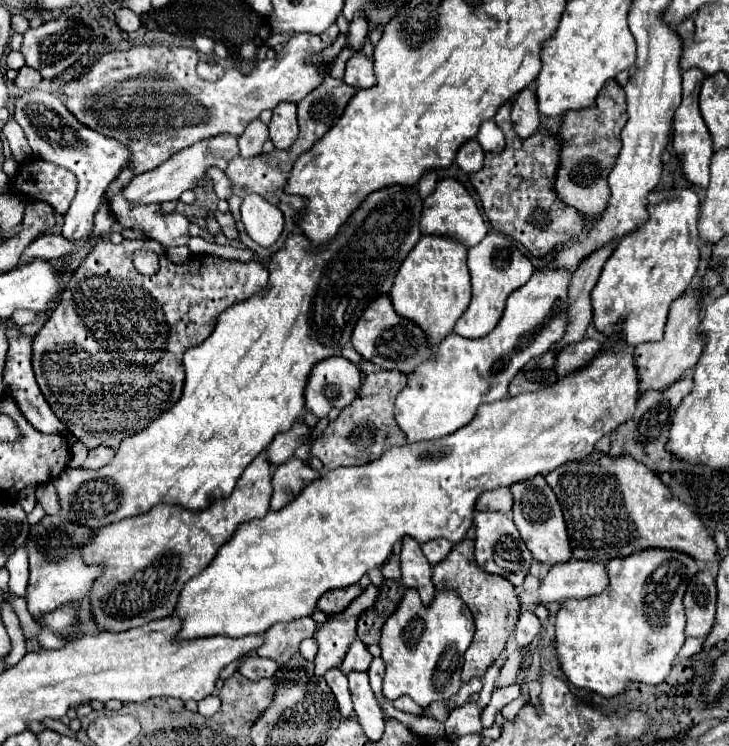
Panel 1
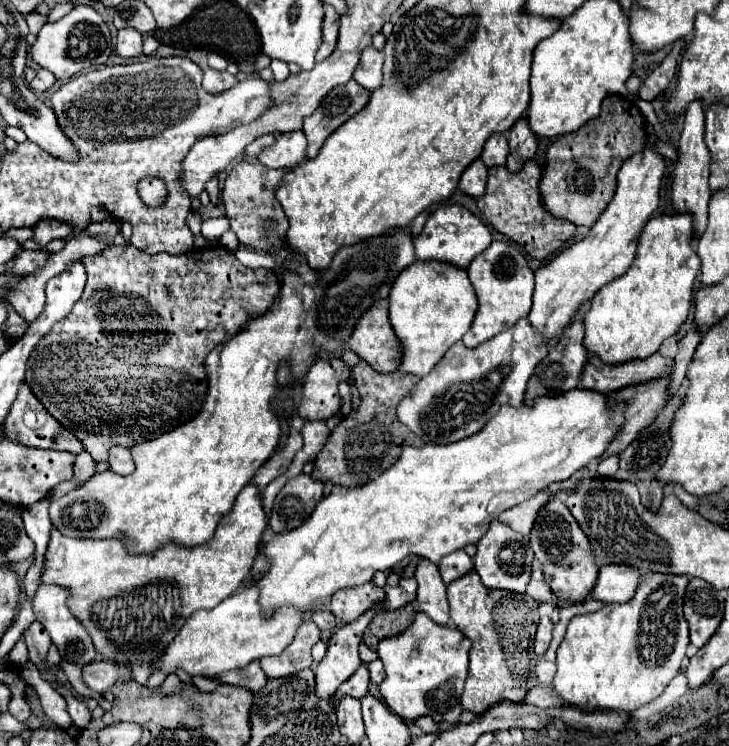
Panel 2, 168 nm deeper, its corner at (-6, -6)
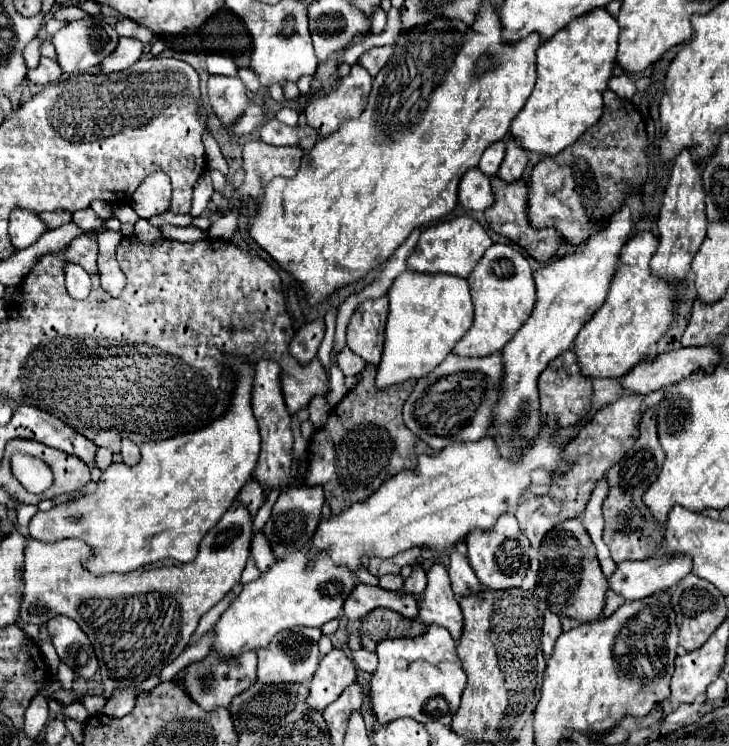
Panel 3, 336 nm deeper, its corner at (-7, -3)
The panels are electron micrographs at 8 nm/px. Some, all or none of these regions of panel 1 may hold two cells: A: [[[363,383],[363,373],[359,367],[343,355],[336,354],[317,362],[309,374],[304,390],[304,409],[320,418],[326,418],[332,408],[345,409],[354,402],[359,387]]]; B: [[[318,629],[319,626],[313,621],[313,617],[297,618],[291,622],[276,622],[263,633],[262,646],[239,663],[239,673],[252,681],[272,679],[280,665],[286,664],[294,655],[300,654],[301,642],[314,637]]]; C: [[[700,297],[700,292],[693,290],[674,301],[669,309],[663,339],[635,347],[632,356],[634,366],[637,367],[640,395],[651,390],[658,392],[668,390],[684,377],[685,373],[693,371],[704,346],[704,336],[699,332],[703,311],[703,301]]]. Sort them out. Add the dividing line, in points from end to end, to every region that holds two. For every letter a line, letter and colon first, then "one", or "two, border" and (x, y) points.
A: one
B: two, border (253, 654), (268, 657), (279, 665)
C: one

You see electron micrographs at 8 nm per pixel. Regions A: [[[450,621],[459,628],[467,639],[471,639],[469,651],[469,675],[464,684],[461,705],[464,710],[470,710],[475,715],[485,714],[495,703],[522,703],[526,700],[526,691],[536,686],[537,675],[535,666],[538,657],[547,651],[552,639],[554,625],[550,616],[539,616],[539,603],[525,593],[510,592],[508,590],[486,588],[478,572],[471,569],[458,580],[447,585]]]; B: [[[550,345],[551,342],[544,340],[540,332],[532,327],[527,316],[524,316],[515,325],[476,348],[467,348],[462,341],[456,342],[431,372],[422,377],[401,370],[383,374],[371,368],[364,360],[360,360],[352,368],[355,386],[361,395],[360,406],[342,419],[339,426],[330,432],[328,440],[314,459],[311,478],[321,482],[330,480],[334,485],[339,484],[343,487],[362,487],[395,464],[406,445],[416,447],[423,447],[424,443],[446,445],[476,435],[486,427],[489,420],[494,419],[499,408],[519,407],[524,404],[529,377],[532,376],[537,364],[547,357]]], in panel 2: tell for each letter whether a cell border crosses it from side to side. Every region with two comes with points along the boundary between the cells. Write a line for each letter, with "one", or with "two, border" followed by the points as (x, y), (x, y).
A: two, border (540, 617), (532, 641), (532, 650), (537, 657)
B: two, border (420, 377), (398, 402), (395, 413), (423, 443)

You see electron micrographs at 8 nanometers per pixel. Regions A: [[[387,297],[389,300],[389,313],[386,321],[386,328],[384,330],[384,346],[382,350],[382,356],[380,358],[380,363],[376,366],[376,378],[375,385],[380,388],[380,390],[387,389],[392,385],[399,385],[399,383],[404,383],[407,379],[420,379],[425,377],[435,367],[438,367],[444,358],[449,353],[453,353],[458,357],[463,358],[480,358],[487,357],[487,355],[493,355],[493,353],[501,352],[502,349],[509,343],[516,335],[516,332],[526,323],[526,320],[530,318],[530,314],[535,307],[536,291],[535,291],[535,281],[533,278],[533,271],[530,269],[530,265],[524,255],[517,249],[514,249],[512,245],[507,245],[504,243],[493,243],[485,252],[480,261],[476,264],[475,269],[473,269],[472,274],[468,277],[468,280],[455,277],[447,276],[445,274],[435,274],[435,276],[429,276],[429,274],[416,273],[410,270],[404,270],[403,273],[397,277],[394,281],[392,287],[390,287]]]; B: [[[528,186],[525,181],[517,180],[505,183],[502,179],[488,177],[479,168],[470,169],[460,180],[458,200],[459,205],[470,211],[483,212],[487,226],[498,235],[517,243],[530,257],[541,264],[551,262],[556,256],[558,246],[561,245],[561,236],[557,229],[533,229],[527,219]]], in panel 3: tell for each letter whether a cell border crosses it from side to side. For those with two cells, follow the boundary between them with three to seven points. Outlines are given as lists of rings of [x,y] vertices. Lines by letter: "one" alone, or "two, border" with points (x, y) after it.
A: two, border (468, 280), (473, 317), (469, 329), (455, 343), (452, 351)
B: two, border (491, 177), (490, 188), (493, 200), (482, 211)

